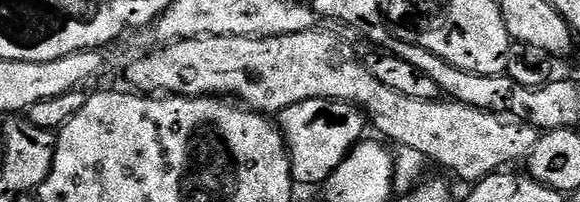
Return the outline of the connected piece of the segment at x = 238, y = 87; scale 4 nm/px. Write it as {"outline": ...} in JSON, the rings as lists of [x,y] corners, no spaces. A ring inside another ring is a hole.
{"outline":[[[314,28],[307,32],[276,34],[270,38],[248,38],[234,34],[207,34],[204,38],[181,38],[177,42],[158,45],[157,50],[137,58],[125,70],[125,78],[136,93],[146,96],[180,96],[183,98],[207,98],[228,96],[248,109],[266,116],[273,116],[291,104],[316,98],[334,98],[350,102],[362,110],[366,119],[378,130],[382,139],[398,147],[415,148],[428,158],[430,163],[438,162],[445,170],[458,174],[468,184],[476,184],[489,174],[504,171],[512,162],[528,159],[532,154],[539,131],[531,124],[510,114],[496,114],[490,110],[480,110],[462,102],[452,100],[411,100],[391,92],[375,80],[375,76],[365,67],[364,61],[340,38],[329,30]]]}

